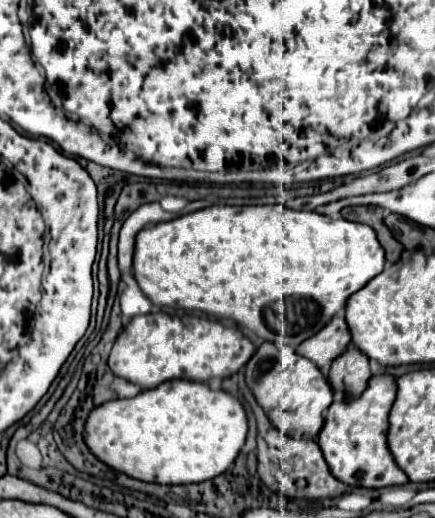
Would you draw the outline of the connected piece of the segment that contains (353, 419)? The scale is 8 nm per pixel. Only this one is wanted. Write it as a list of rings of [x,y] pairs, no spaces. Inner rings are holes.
[[[378,374],[372,376],[362,396],[332,402],[326,414],[326,424],[318,434],[318,446],[322,448],[324,460],[336,480],[356,488],[384,488],[408,482],[402,470],[394,466],[394,458],[390,458],[386,446],[388,412],[390,406],[394,404],[394,398],[396,398],[394,378],[388,374]]]

